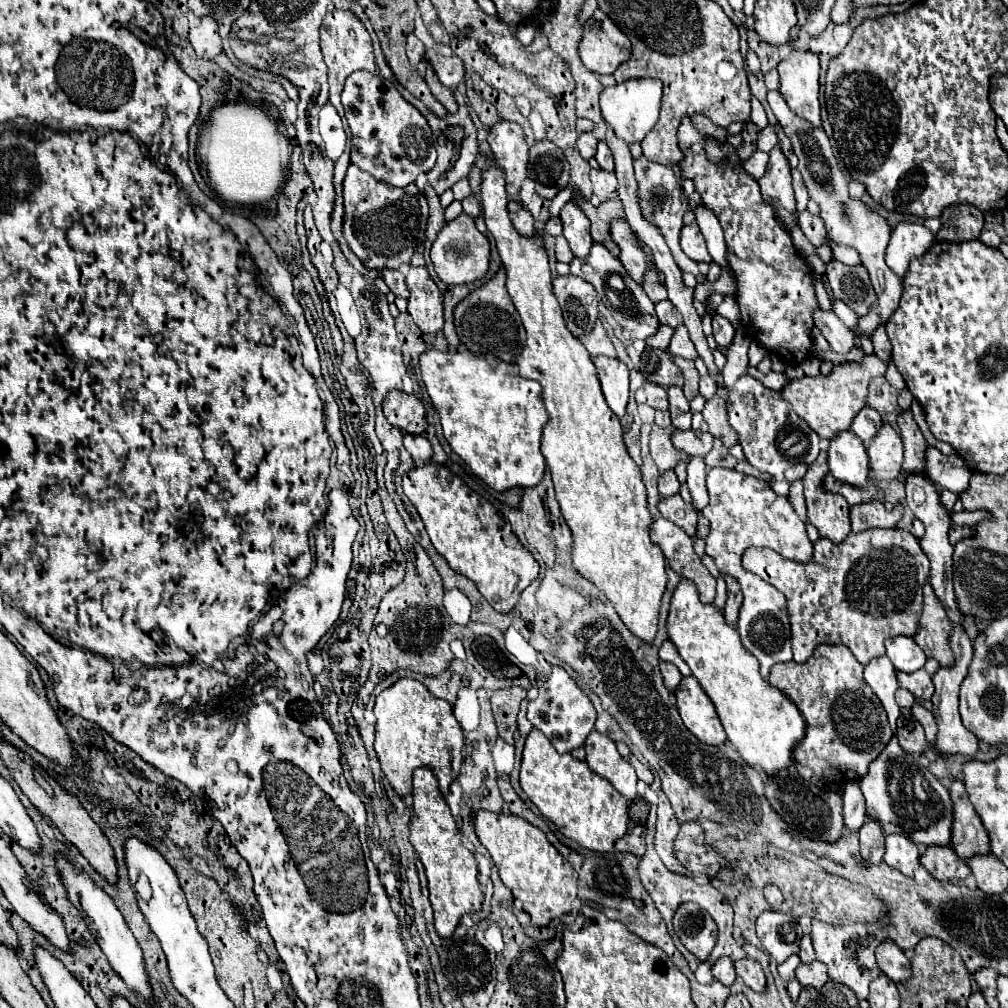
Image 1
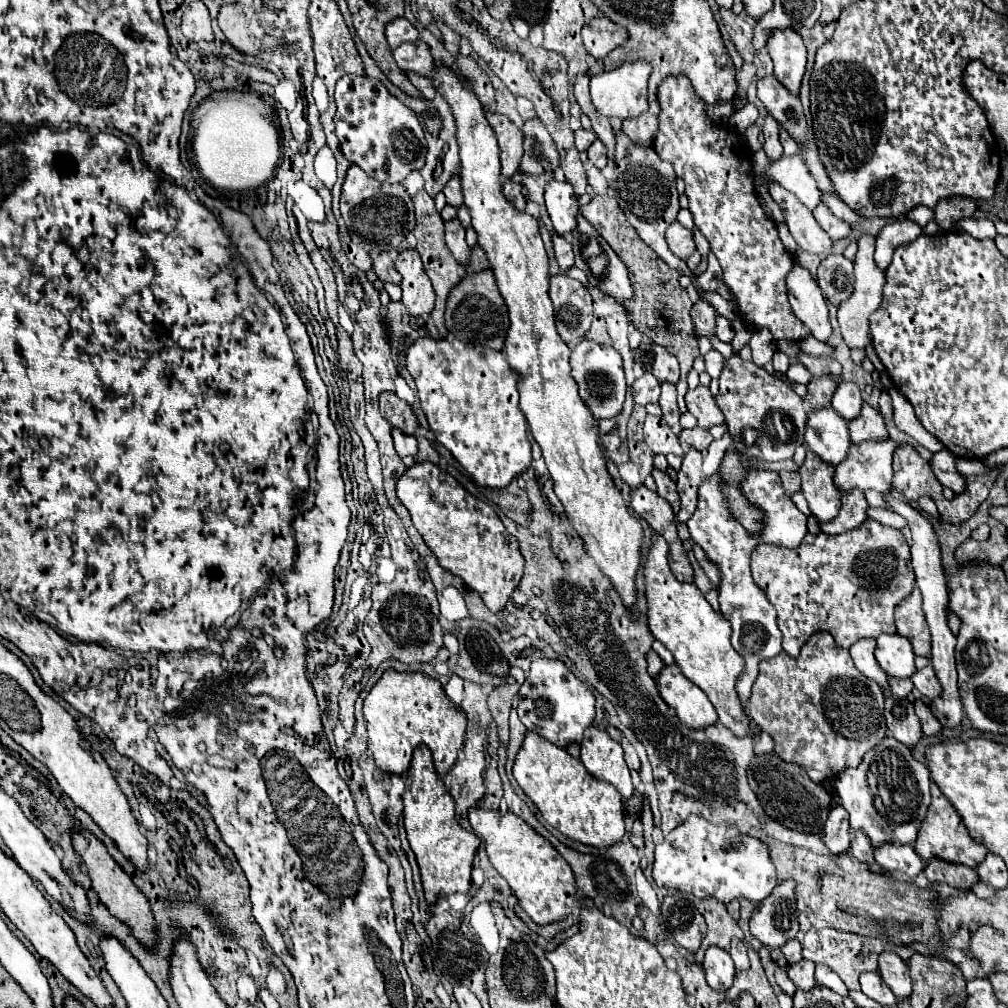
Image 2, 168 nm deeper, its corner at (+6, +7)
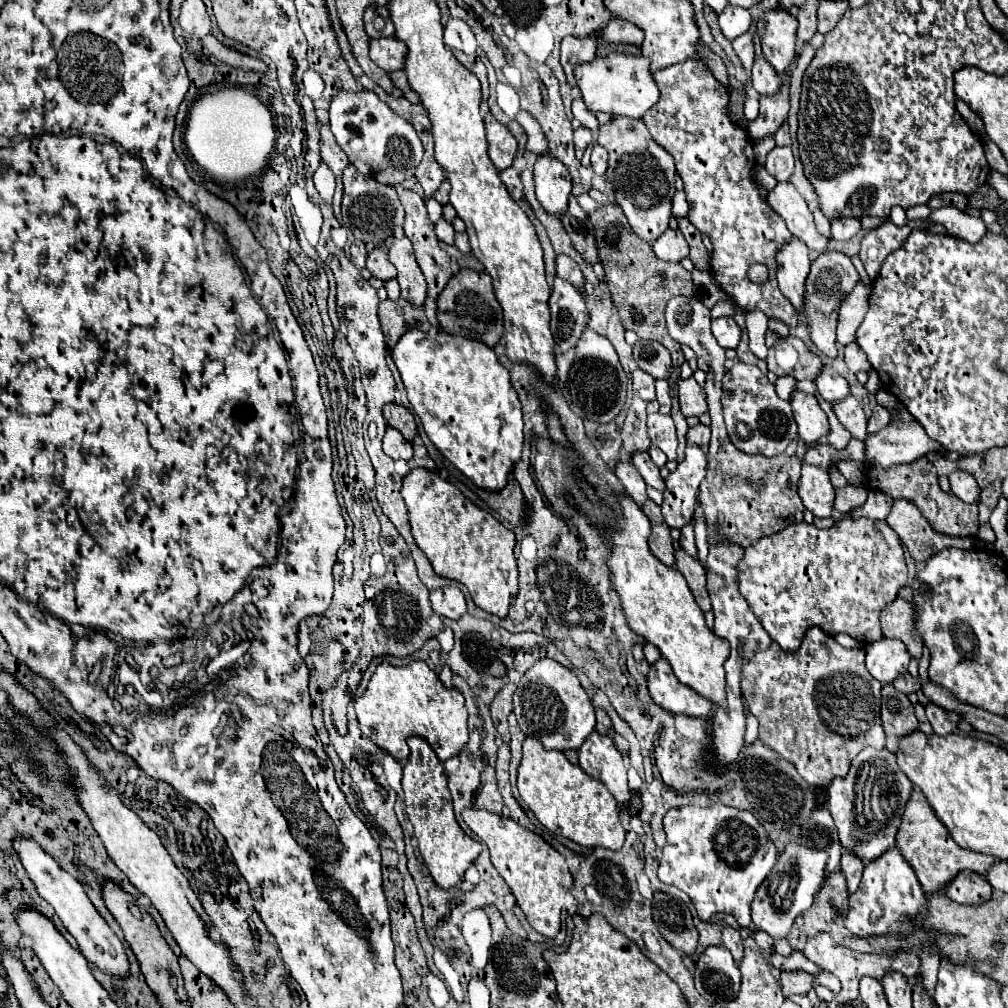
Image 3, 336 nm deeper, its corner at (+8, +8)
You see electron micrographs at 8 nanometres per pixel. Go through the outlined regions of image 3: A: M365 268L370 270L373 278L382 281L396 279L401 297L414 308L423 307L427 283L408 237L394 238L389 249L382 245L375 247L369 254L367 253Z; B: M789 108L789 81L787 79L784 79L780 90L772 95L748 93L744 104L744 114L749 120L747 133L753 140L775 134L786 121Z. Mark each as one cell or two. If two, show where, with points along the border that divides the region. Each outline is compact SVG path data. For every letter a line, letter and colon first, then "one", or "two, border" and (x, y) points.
A: two, border (386, 249), (388, 259), (396, 270), (395, 278)
B: two, border (759, 95), (758, 114), (749, 121)

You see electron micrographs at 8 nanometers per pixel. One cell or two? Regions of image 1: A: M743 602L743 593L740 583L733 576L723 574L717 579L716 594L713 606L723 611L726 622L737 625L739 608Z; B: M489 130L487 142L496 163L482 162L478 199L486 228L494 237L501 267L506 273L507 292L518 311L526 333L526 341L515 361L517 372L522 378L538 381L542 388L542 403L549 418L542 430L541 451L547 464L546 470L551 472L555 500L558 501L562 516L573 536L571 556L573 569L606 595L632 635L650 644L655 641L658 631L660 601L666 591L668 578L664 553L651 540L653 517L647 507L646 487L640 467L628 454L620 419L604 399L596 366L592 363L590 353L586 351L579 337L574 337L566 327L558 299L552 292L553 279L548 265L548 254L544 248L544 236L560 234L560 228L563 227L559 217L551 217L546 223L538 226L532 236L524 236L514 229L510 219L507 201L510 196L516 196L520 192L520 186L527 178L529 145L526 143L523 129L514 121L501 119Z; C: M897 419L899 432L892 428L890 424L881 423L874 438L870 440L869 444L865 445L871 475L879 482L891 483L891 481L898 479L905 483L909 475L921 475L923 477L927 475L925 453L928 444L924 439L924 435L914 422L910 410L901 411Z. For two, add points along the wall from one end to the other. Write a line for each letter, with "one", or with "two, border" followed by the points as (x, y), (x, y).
A: two, border (722, 575), (726, 590), (723, 610)
B: two, border (496, 162), (504, 174), (504, 188), (508, 197)
C: two, border (899, 432), (902, 443), (902, 462), (897, 478)

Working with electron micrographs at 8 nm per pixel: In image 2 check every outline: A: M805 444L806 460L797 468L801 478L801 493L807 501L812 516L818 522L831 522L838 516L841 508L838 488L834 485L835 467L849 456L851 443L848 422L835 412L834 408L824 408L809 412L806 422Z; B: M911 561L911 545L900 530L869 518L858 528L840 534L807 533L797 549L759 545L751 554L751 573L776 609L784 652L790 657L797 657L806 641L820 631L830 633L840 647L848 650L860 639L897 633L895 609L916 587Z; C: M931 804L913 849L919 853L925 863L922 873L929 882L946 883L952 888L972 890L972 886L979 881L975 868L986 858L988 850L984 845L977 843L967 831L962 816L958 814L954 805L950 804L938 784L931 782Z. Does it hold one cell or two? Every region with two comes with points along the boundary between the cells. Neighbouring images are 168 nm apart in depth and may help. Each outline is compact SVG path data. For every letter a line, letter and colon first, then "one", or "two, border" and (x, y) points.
A: two, border (807, 449), (810, 449), (821, 460), (834, 467)
B: one
C: two, border (925, 864), (933, 856), (939, 856), (974, 868)

